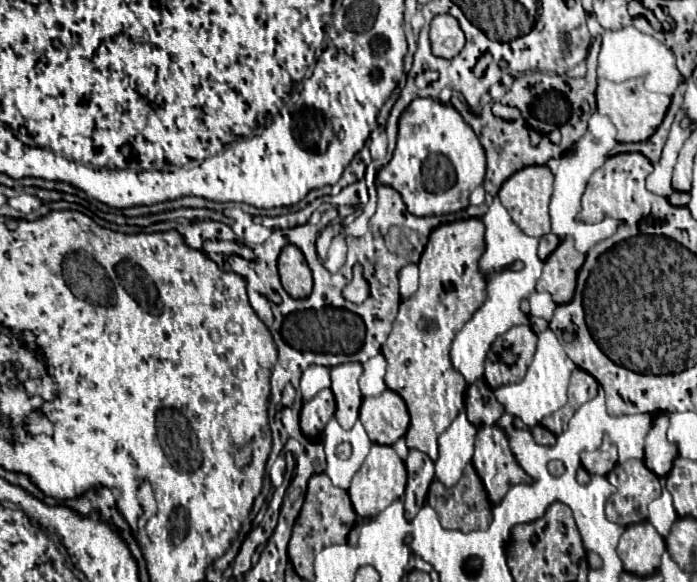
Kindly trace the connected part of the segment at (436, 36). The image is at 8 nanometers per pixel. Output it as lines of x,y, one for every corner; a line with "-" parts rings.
448,13
436,15
432,19
432,25
430,25
430,41
432,41
434,55
444,57
444,59
456,57
462,51
464,43
466,43
464,31
460,29
458,19
452,17
452,15
448,15

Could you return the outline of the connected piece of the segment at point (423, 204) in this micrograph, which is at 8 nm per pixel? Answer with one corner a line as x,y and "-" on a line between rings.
424,97
424,99
414,99
402,113
398,121
398,143
394,155
390,163
380,169
378,179
384,185
394,187
402,195
406,209
410,213
418,217
426,217
426,215
444,215
466,209
470,205
468,199
470,193
478,185
482,185
484,175
486,175
486,155
472,127
462,119
462,115
450,103

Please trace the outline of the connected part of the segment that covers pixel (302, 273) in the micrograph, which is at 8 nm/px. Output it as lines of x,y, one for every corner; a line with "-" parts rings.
286,245
278,257
278,271
284,289
294,297
306,297
312,291
312,273
296,245

